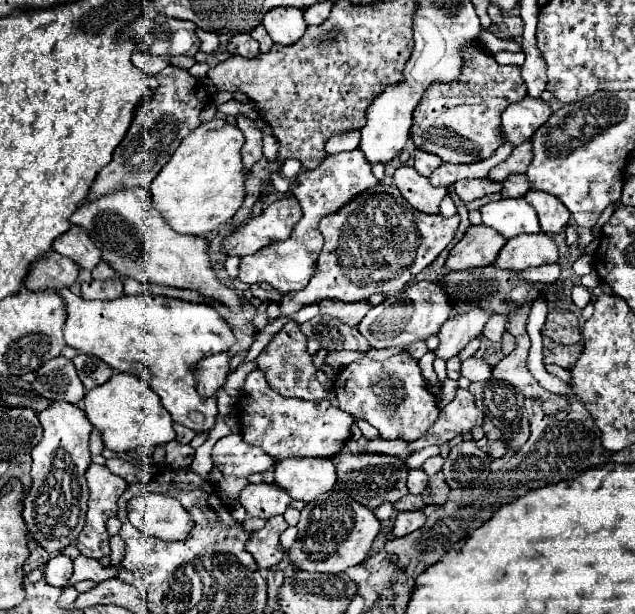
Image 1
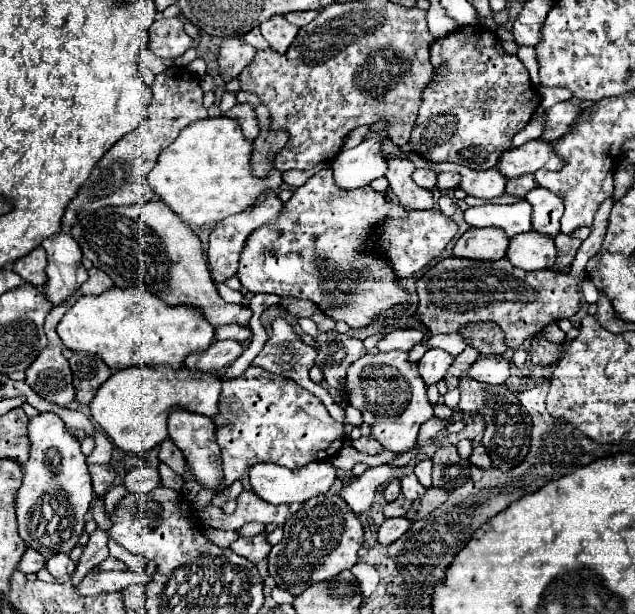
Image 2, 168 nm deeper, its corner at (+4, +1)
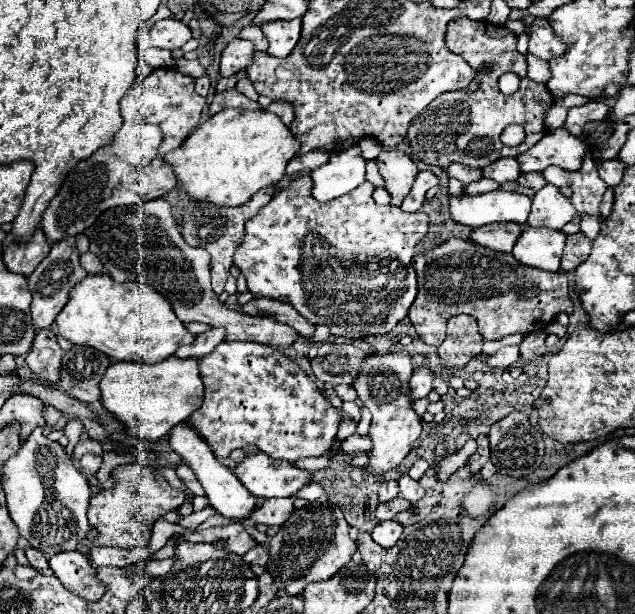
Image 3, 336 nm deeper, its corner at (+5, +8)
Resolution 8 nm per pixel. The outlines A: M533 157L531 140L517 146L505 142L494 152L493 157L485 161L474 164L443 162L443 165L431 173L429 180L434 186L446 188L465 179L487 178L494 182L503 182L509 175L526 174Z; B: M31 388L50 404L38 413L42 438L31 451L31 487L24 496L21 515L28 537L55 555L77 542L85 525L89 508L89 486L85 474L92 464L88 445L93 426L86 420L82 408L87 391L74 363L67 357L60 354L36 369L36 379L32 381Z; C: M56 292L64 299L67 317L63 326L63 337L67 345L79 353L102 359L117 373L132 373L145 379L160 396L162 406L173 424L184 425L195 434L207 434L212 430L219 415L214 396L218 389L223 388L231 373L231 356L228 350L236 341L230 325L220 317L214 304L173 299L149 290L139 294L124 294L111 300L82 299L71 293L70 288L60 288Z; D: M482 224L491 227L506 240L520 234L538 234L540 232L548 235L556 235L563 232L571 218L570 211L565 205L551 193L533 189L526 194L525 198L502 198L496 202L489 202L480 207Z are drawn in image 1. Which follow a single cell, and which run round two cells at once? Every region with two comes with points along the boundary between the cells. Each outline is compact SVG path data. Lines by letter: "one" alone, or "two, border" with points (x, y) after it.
A: two, border (514, 145), (511, 152), (488, 172), (487, 177)
B: two, border (50, 403), (56, 400), (65, 400), (72, 404), (81, 405)
C: two, border (227, 351), (204, 357), (193, 371), (195, 390), (201, 396), (213, 397)
D: two, border (525, 198), (535, 211), (541, 231)

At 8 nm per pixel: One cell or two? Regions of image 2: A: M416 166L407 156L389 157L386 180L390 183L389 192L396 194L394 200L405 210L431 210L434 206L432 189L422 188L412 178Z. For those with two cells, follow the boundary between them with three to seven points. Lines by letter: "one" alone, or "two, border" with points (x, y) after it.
A: one

